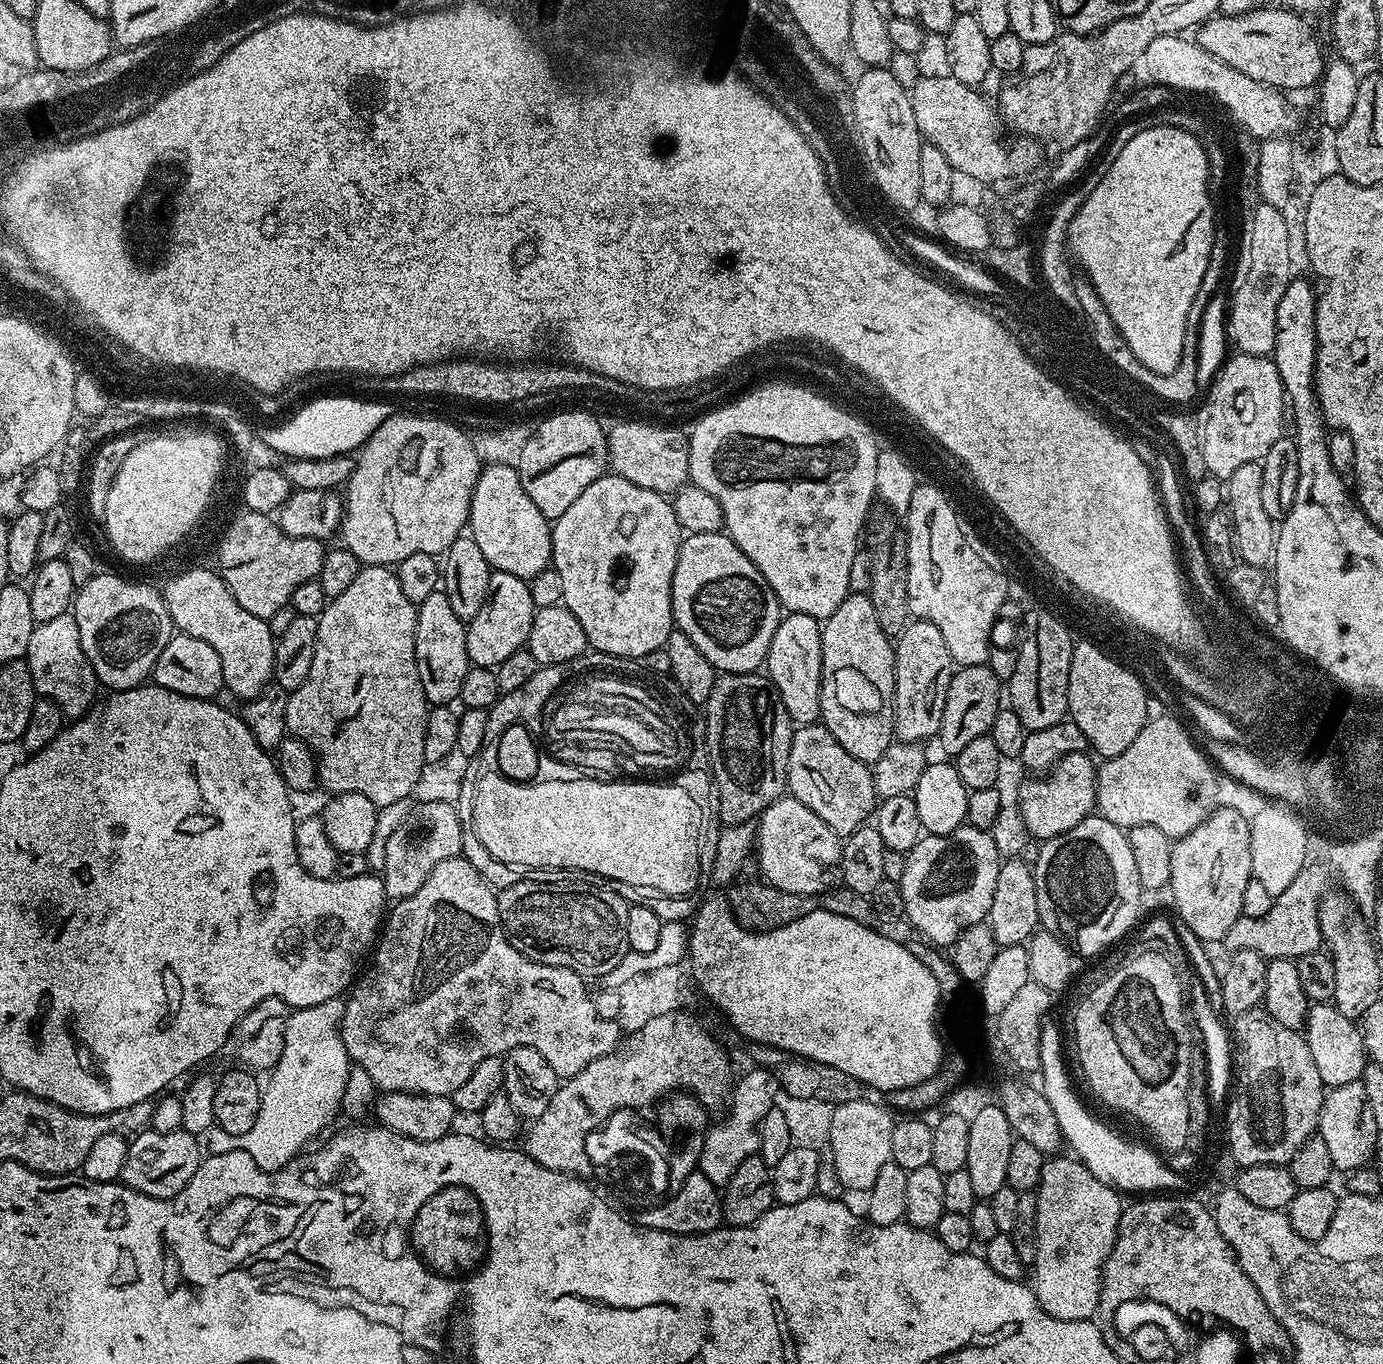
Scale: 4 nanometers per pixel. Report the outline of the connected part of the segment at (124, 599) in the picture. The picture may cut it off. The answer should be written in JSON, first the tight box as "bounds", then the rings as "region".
{"bounds":[70,571,174,690],"region":[[[101,571],[79,585],[70,612],[78,622],[82,650],[97,681],[108,690],[139,688],[145,683],[158,662],[158,654],[166,650],[174,635],[163,595],[148,584],[135,584],[112,572]]]}

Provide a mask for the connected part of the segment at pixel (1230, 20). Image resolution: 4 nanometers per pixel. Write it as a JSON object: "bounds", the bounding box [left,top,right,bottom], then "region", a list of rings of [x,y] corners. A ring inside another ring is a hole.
{"bounds":[1198,6,1326,94],"region":[[[1279,6],[1253,9],[1241,16],[1217,14],[1199,25],[1198,42],[1214,54],[1214,58],[1234,66],[1234,70],[1242,70],[1246,78],[1254,78],[1254,82],[1262,82],[1291,94],[1299,88],[1315,89],[1326,65],[1320,40],[1304,20],[1307,19],[1301,13]]]}

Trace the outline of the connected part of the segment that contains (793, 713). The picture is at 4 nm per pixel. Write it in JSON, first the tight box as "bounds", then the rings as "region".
{"bounds":[766,612,821,725],"region":[[[793,612],[781,619],[766,661],[766,672],[779,692],[793,725],[815,724],[820,715],[821,621]]]}

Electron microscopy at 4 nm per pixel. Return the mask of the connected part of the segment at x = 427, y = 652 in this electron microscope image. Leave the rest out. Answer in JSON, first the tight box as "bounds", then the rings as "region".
{"bounds":[416,590,470,706],"region":[[[437,590],[426,598],[416,610],[416,665],[422,682],[424,697],[429,705],[448,706],[457,699],[462,690],[470,661],[466,650],[466,624],[454,614],[450,598]]]}

